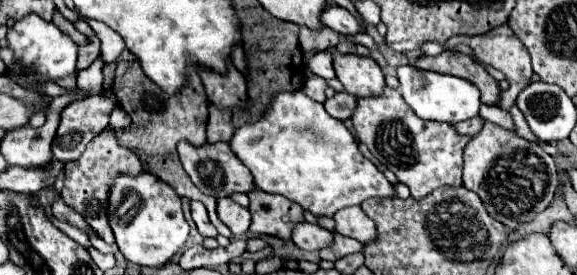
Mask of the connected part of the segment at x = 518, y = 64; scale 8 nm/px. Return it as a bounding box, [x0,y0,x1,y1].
[445,24,533,110]

